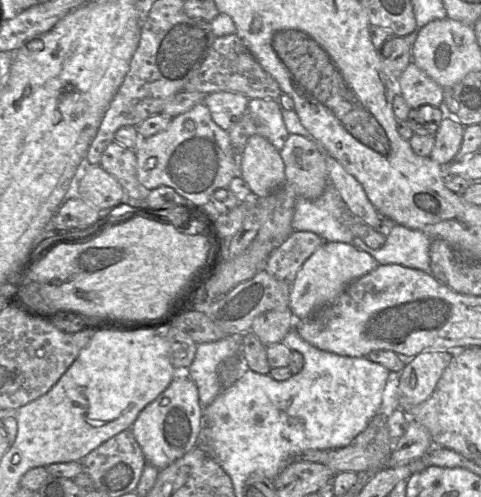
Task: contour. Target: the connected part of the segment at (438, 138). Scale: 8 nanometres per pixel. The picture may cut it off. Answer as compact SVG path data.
M445 116L435 135L435 145L429 157L441 166L450 164L461 148L464 131L465 126L458 120Z

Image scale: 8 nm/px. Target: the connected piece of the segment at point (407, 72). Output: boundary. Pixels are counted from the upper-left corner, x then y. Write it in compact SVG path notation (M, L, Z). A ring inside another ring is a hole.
M411 62L398 78L399 93L412 109L423 105L443 107L444 88Z

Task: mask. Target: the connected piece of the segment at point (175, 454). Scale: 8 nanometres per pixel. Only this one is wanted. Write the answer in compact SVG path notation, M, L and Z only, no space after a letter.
M175 370L175 377L168 387L139 413L130 428L146 462L160 470L196 447L202 439L202 411L197 386L186 373Z

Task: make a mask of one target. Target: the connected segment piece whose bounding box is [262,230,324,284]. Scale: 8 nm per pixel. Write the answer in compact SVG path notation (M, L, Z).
M296 231L267 257L263 270L279 281L291 284L303 263L324 243L310 231Z

